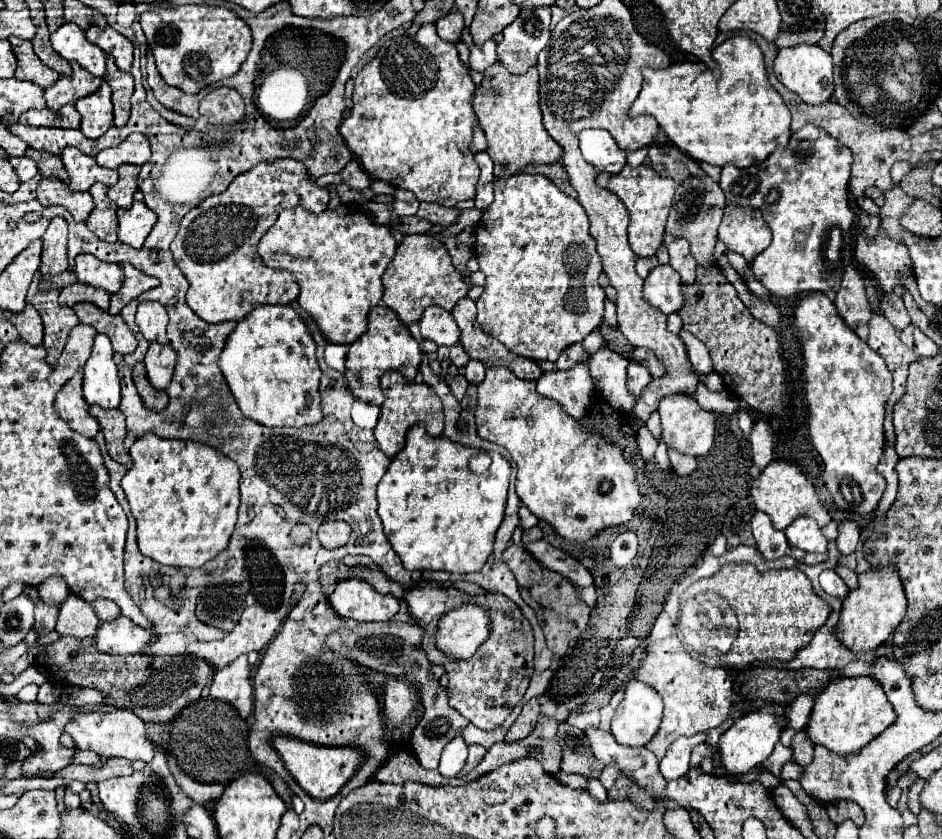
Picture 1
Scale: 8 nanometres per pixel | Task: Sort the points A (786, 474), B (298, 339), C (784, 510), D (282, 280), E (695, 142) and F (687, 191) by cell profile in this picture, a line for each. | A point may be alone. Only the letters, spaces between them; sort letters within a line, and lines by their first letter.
A C
B
D
E
F

